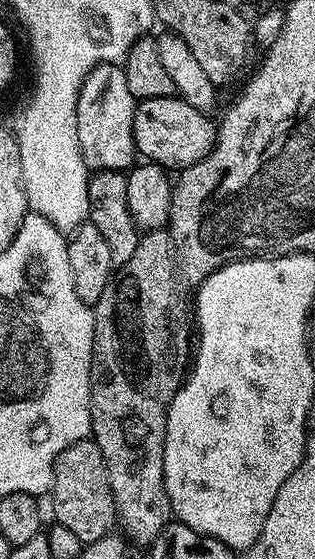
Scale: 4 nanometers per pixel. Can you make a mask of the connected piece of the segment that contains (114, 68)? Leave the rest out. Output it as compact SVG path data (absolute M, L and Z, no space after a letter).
M121 64L97 65L84 79L76 103L76 135L86 168L91 171L117 169L126 171L135 164L136 150L132 119L136 99L128 91L126 70Z

